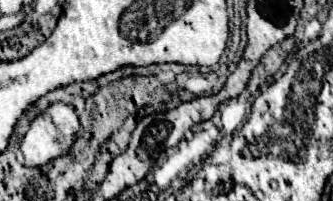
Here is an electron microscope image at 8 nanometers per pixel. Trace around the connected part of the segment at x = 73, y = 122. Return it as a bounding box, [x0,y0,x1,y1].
[21,102,79,166]

